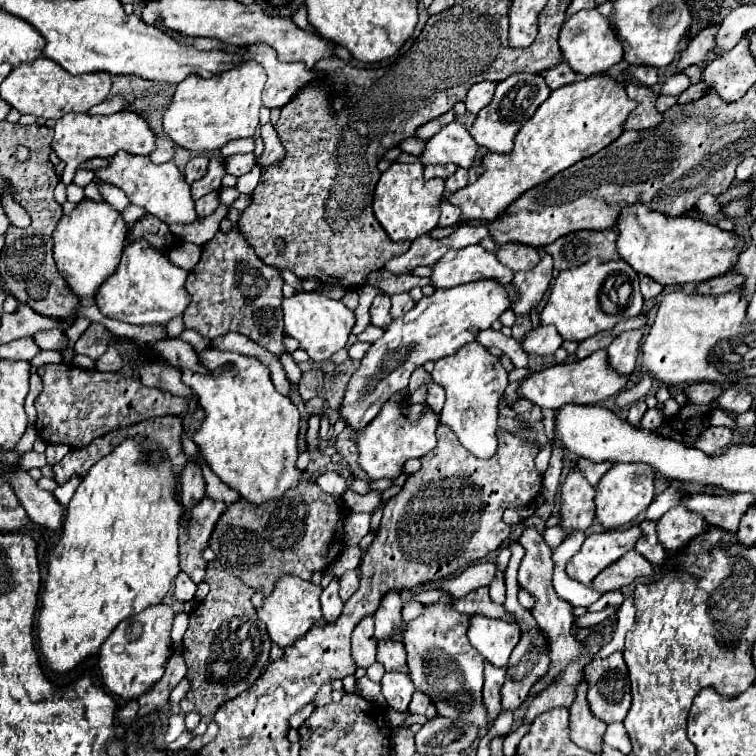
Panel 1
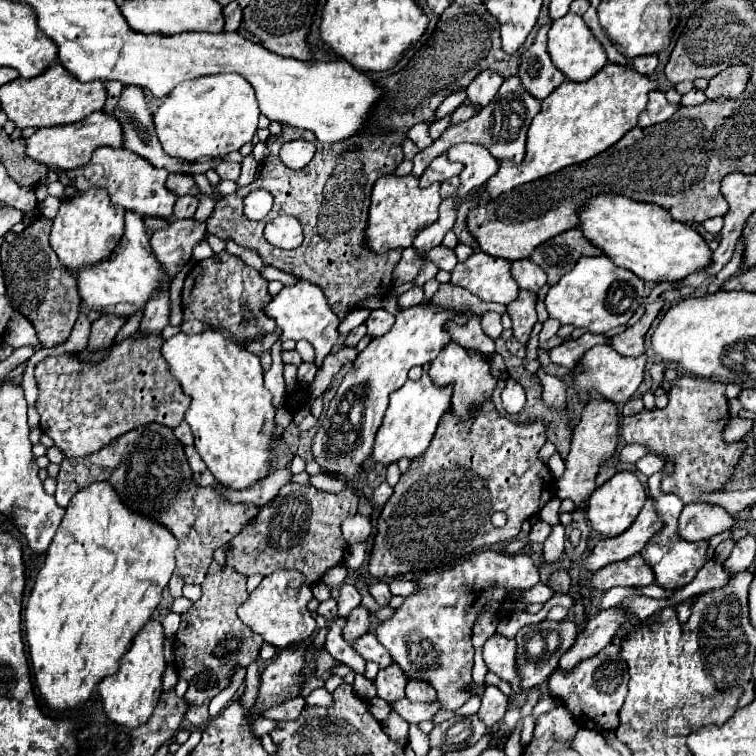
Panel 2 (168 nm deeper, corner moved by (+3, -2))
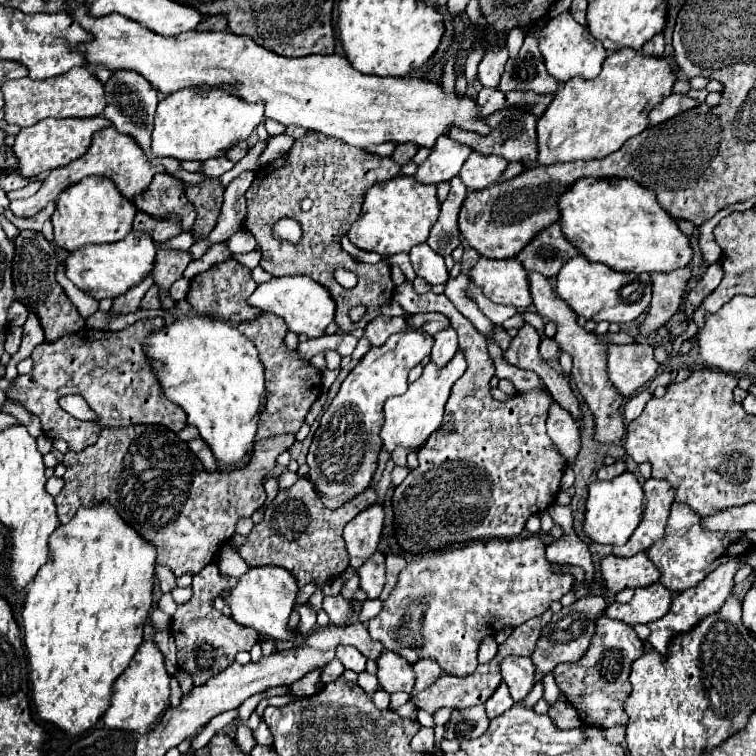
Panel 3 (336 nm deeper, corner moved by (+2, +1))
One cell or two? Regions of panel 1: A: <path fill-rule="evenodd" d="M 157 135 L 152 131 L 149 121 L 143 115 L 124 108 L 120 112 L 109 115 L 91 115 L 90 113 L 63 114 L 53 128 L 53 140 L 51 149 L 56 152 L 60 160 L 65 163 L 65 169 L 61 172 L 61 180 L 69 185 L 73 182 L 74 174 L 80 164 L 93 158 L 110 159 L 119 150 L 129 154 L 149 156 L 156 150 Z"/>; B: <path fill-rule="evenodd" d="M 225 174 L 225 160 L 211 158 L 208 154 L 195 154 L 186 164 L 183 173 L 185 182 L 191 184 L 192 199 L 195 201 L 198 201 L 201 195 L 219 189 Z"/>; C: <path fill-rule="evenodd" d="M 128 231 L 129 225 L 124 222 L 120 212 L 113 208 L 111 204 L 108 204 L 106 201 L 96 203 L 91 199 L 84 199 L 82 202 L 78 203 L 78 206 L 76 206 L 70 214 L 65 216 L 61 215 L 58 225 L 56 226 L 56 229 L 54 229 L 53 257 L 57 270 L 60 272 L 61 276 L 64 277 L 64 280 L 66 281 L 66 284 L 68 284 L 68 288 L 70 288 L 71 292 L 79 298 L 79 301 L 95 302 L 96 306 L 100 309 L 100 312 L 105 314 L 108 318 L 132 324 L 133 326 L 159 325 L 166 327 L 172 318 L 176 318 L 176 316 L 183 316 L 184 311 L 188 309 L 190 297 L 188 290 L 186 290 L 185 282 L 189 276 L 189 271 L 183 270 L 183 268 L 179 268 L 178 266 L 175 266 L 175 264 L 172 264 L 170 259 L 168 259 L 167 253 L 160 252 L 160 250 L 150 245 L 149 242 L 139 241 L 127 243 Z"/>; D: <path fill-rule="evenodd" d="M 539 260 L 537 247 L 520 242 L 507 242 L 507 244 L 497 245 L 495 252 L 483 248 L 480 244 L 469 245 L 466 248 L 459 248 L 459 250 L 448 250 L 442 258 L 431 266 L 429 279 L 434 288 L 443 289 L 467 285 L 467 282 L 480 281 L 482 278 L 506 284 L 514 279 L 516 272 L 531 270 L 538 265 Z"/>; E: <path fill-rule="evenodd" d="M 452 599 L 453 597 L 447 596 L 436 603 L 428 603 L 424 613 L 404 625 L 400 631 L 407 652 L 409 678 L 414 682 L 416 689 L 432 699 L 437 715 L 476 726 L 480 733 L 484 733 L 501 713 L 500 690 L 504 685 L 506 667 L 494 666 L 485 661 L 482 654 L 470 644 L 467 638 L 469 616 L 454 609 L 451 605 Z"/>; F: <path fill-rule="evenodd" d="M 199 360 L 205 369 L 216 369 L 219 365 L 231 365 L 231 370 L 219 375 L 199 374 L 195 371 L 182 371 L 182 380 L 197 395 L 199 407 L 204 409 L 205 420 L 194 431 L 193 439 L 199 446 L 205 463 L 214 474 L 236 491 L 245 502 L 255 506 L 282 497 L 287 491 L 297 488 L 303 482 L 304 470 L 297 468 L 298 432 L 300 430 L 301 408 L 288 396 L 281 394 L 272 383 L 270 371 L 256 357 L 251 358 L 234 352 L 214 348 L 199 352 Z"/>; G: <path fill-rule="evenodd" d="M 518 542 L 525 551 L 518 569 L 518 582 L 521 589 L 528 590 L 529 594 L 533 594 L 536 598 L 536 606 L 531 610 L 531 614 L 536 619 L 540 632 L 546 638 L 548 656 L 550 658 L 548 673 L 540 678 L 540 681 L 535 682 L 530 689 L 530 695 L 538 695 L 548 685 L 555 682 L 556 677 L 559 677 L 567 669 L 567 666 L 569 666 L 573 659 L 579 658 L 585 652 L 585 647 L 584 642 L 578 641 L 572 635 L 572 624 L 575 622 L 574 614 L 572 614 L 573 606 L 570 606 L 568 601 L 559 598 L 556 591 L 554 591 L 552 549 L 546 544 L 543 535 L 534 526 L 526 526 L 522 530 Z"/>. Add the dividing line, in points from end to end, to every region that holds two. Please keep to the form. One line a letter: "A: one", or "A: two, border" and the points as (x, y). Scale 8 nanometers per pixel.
A: one
B: two, border (209, 156), (205, 173), (191, 184)
C: two, border (127, 243), (123, 248), (118, 264), (114, 268), (115, 271), (97, 289), (94, 301)
D: two, border (495, 252), (495, 256), (515, 272)
E: two, border (485, 661), (482, 672), (482, 700), (483, 706), (487, 711), (488, 726)
F: one
G: one

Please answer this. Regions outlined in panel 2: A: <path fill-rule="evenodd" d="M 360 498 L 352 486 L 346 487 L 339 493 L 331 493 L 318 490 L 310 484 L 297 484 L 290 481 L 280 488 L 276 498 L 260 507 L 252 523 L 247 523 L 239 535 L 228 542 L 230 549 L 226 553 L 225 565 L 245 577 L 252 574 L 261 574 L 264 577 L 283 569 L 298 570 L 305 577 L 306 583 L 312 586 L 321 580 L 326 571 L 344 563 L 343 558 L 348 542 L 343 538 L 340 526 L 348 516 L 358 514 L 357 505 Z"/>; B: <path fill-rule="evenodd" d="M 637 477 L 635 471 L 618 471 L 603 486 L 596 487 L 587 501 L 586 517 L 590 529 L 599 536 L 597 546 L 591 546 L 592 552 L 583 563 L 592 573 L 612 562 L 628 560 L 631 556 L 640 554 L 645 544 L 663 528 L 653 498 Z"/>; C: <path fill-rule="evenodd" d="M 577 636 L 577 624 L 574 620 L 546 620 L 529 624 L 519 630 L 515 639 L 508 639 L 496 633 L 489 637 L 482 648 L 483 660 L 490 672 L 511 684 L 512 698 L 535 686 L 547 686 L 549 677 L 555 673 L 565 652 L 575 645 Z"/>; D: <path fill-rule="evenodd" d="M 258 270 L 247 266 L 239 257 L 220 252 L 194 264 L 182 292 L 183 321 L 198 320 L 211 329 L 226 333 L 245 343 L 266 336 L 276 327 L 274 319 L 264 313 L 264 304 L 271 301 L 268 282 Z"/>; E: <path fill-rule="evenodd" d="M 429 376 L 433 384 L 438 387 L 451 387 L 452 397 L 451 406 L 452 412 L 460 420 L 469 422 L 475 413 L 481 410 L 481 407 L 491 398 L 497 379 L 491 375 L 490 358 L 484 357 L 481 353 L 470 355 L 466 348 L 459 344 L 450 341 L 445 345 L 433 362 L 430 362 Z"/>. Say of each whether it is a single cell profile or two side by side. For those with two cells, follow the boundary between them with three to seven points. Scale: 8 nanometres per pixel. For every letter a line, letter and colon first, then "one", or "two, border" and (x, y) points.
A: one
B: two, border (648, 495), (633, 523), (625, 531), (616, 536), (599, 538)
C: two, border (515, 639), (517, 676), (523, 691)
D: one
E: one

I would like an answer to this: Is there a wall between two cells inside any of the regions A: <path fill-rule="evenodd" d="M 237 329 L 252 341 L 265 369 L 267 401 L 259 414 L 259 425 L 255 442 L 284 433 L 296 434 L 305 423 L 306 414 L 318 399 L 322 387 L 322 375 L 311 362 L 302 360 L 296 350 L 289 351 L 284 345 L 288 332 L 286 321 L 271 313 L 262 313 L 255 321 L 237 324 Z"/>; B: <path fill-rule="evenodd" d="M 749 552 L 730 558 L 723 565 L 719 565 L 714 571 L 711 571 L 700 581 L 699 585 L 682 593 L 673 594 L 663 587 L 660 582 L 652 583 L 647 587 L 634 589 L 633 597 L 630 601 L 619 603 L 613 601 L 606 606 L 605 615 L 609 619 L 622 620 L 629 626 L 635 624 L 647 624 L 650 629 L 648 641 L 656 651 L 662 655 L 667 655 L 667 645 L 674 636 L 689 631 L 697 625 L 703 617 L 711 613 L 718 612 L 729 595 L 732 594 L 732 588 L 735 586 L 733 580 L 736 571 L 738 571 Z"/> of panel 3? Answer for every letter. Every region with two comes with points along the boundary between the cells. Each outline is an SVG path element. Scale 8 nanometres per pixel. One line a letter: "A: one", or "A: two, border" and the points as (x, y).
A: one
B: two, border (673, 594), (665, 614), (655, 620), (651, 620), (647, 624)

